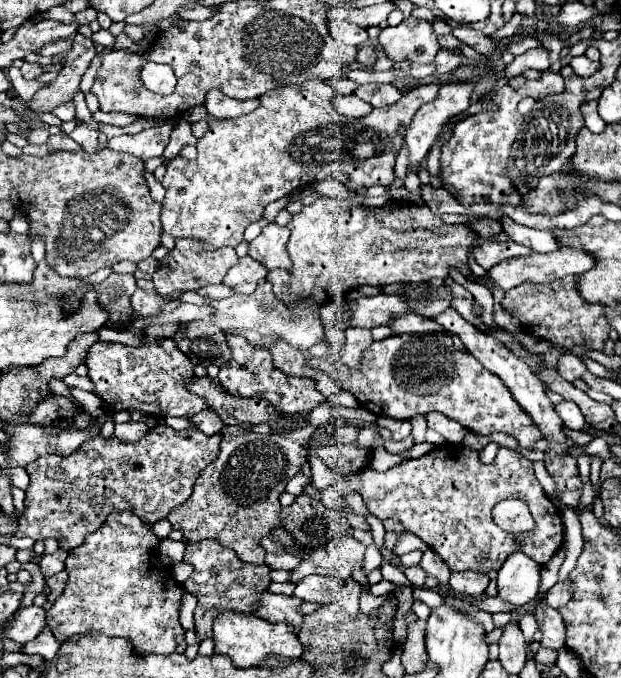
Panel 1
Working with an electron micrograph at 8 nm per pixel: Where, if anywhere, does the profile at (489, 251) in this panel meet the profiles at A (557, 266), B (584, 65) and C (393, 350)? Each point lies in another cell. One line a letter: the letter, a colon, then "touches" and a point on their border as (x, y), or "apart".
A: touches (509, 259)
B: apart
C: apart

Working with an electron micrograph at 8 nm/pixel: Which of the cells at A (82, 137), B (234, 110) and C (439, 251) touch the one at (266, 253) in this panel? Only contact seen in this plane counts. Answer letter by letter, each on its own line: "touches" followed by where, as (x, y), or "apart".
A: apart
B: apart
C: touches (286, 252)

